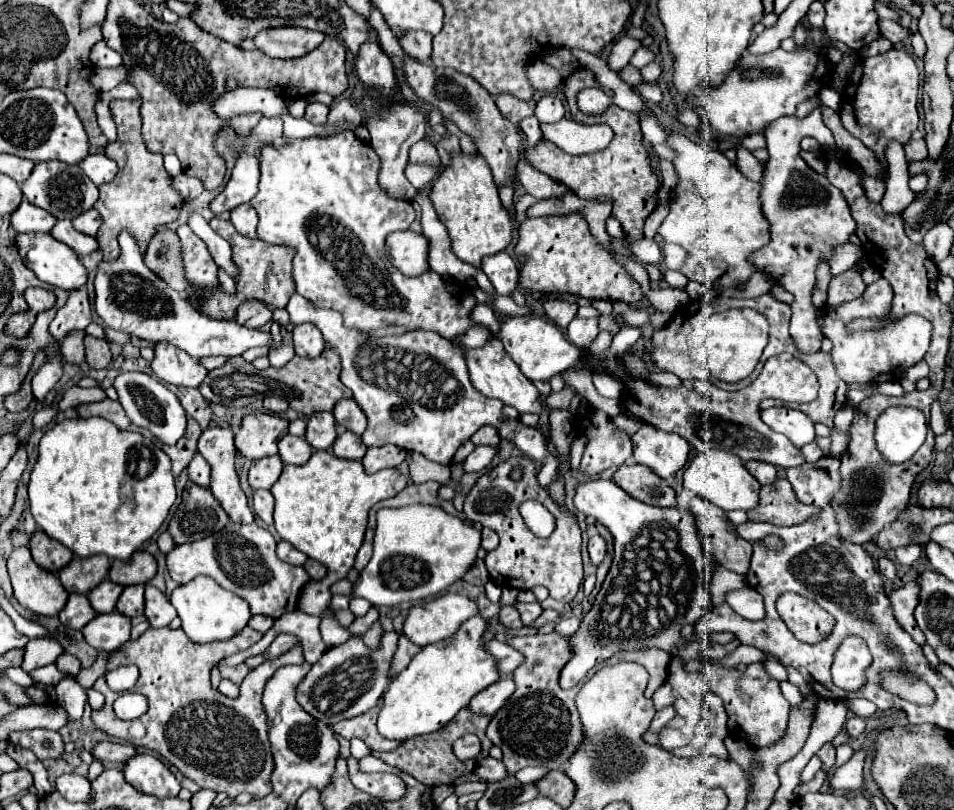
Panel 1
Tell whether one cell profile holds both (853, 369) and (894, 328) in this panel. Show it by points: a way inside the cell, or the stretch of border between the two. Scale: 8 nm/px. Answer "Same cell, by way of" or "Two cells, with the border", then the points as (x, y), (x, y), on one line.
Same cell, by way of (856, 369), (870, 343)

